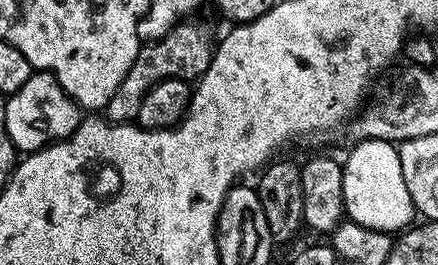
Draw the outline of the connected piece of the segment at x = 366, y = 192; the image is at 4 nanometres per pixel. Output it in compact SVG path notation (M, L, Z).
M362 140L351 146L352 153L342 160L342 194L347 219L389 234L407 229L413 223L414 209L410 190L406 190L406 178L402 178L399 147L390 140Z

